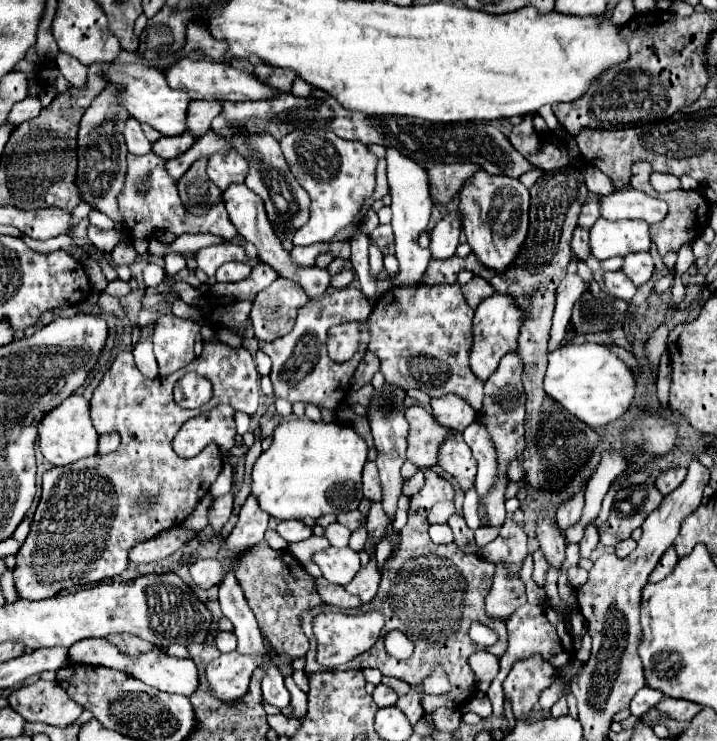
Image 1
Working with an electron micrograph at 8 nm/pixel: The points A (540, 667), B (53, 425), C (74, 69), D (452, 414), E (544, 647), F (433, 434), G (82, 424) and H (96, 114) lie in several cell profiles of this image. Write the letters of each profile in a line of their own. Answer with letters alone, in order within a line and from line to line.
A
B G
C
D
E
F
H

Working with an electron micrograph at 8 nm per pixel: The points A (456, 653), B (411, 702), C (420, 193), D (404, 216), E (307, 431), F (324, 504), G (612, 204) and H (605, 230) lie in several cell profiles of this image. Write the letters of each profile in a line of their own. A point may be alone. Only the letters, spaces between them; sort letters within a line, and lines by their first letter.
A
B
C D
E F
G
H

